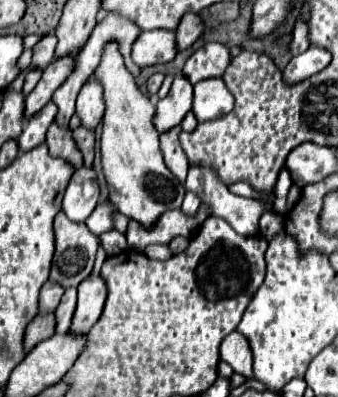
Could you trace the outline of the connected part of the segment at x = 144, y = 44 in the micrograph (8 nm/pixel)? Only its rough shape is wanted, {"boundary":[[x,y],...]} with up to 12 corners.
{"boundary":[[142,31],[132,45],[138,67],[176,55],[174,31]]}

